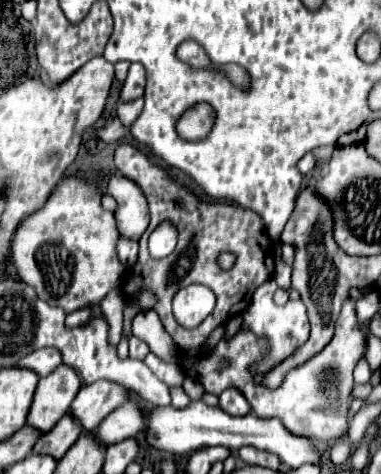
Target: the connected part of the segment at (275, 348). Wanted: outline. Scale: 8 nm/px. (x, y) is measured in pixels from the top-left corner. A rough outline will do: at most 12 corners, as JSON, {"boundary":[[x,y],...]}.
{"boundary":[[275,280],[259,286],[243,326],[269,338],[265,374],[309,338],[301,300],[273,302]]}

